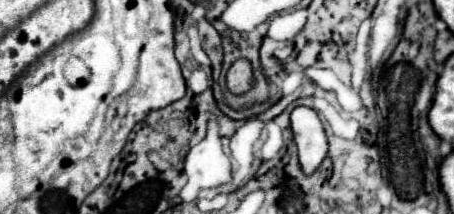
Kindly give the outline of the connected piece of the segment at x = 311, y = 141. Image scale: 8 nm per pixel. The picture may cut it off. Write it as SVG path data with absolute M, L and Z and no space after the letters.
M295 107L291 111L291 127L299 149L299 165L305 175L311 175L327 155L327 137L321 119L309 107Z

